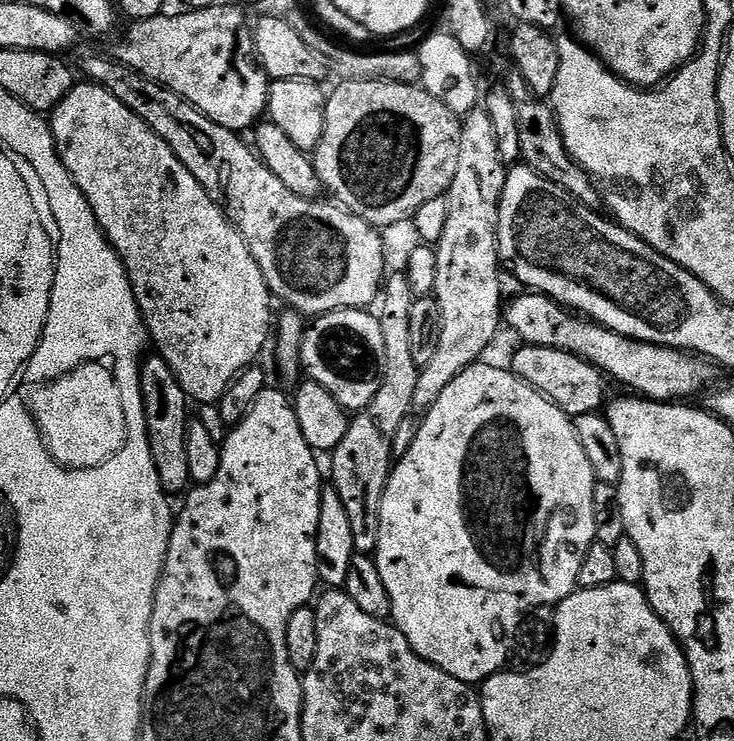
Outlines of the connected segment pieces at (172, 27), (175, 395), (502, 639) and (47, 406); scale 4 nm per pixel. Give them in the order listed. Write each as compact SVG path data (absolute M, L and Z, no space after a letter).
M217 6L184 10L181 13L181 16L161 14L149 20L135 21L131 25L132 29L125 34L124 41L114 51L115 59L146 78L172 88L202 114L218 122L218 126L226 126L226 130L231 132L247 133L247 128L251 129L267 113L270 87L268 75L256 58L256 43L252 40L253 25L240 8Z
M158 354L149 355L141 363L140 389L144 395L144 413L148 419L150 450L154 454L154 466L158 470L158 478L165 492L187 493L192 484L189 460L186 458L190 397L184 393L184 387L178 382L174 370L170 370L170 366Z
M479 362L462 370L462 374L442 390L438 402L423 413L418 436L405 456L395 463L382 498L380 537L374 559L382 586L386 586L386 594L390 594L391 623L426 662L438 666L438 670L446 670L450 678L458 678L473 686L483 684L509 666L524 670L541 664L550 651L554 632L550 627L549 613L547 616L536 611L539 608L555 609L571 592L577 591L578 570L582 570L590 546L596 543L594 490L597 483L590 458L586 458L586 450L582 450L582 442L578 442L573 417L567 416L557 404L547 400L541 392L534 390L534 386L510 370L494 369Z
M89 362L37 388L30 399L30 415L40 429L44 447L63 468L102 466L123 450L128 437L126 409L111 367Z

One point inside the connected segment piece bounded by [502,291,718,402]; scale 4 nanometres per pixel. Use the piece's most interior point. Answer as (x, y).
(651, 371)

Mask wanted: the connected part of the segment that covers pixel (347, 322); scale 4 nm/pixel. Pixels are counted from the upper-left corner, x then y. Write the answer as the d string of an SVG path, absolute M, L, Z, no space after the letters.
M347 308L315 317L304 334L300 347L300 363L307 379L326 386L326 390L334 394L345 412L355 414L362 411L370 406L378 390L382 390L382 378L386 378L386 338L382 335L379 315L363 308Z

